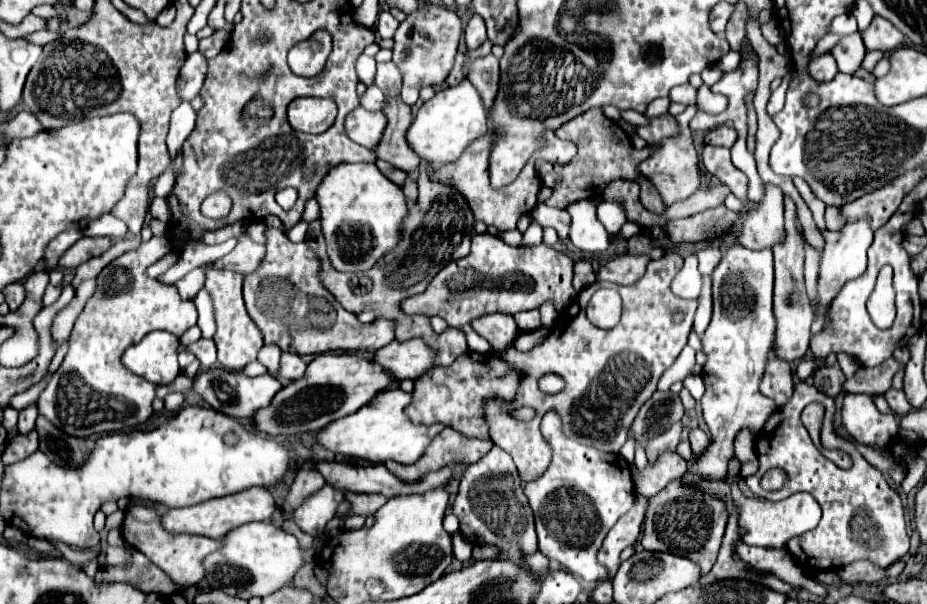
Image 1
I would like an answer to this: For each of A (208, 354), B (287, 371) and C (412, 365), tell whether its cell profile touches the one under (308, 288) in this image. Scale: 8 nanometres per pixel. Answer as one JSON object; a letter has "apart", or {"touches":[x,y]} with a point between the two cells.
{"A":"apart","B":{"touches":[291,352]},"C":{"touches":[386,344]}}

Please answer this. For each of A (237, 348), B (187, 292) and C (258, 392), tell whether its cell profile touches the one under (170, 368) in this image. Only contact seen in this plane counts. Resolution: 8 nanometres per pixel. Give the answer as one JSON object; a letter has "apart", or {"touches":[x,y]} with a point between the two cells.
{"A":"apart","B":"apart","C":{"touches":[170,381]}}

